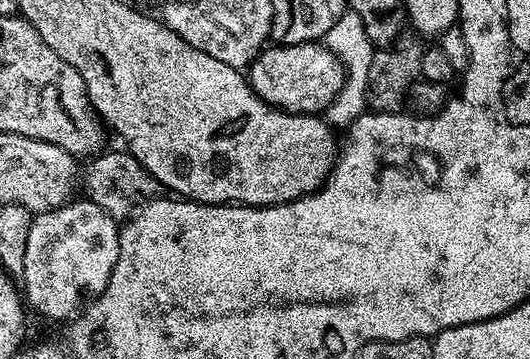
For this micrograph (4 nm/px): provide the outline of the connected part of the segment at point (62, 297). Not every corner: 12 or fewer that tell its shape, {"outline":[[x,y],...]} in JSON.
{"outline":[[96,203],[35,213],[20,282],[69,319],[101,294],[119,227]]}

